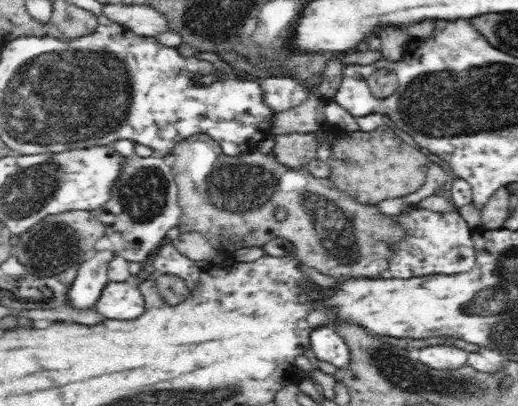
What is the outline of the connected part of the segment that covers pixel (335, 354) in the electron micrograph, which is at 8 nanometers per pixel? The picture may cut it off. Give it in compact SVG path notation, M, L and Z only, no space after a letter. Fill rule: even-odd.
M333 325L313 328L309 334L311 349L318 360L330 362L333 366L345 368L349 364L350 348Z

